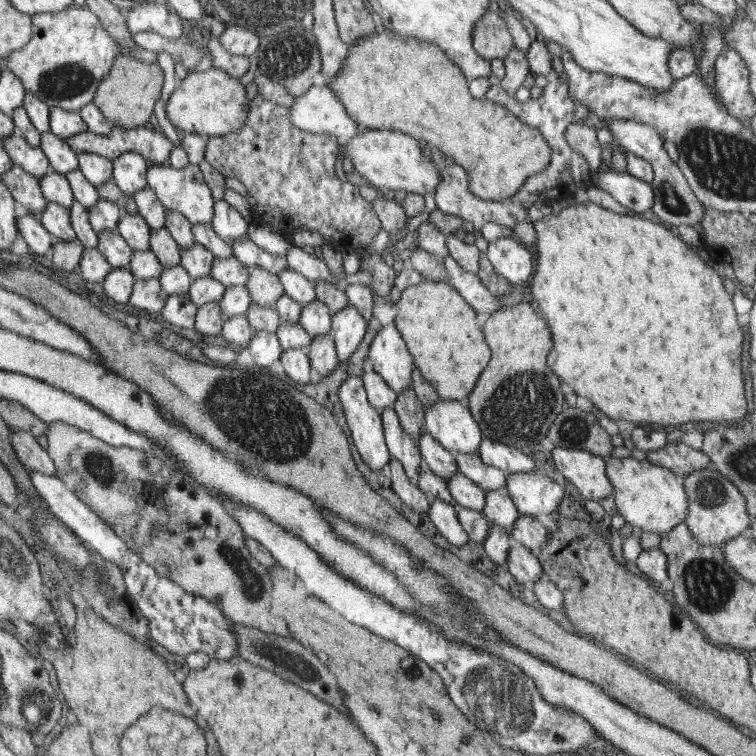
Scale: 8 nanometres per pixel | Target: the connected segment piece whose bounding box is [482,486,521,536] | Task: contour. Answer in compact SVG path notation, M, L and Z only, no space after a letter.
M500 487L496 490L485 492L486 500L483 508L483 513L488 521L492 520L494 524L498 524L500 528L504 528L509 536L514 530L514 522L520 516L519 510L510 498L507 488Z

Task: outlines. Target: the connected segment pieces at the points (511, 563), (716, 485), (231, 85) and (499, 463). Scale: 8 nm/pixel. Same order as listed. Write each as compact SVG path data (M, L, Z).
M510 539L507 565L508 572L514 577L515 584L524 583L530 586L544 576L539 558L534 556L529 548L514 539Z
M694 471L681 477L688 493L688 514L684 524L702 545L722 546L750 528L752 518L747 512L746 500L740 489L720 471Z
M214 67L188 74L168 99L165 107L167 118L173 126L185 130L186 134L207 137L236 132L247 123L249 115L249 98L246 98L244 87L240 84L240 79Z
M484 437L479 458L507 474L538 470L536 462L522 450Z

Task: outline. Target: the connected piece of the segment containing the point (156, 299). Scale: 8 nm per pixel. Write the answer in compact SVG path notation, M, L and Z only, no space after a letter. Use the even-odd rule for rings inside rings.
M137 279L133 284L129 302L135 312L144 314L149 311L154 315L155 312L162 310L168 297L169 294L164 292L159 279Z

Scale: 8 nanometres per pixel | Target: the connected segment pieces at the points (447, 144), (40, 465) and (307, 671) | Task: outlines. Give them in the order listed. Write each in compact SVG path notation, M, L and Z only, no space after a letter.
M386 29L381 34L374 33L370 37L364 37L360 41L356 41L354 45L348 48L348 57L345 59L342 70L328 81L328 86L339 96L343 101L348 114L358 123L368 129L380 130L386 129L389 131L396 131L406 133L416 137L421 143L432 144L441 150L446 156L450 155L456 163L462 165L468 173L470 179L470 192L474 193L481 199L500 200L510 199L512 195L518 193L518 190L527 183L527 179L540 172L542 172L551 162L551 145L543 136L539 129L527 125L522 119L517 117L511 108L506 108L500 103L489 101L485 96L479 99L474 98L468 91L469 80L464 76L460 70L459 65L444 54L443 50L438 49L436 45L424 43L422 41L409 41L406 36L398 35L393 30Z
M12 430L12 433L10 444L26 470L30 469L56 476L54 474L56 468L48 455L48 451L40 447L36 436L32 436L31 432L24 432L23 430Z
M232 622L232 625L234 625L235 629L235 639L239 640L239 657L241 659L278 673L286 680L292 681L295 685L308 688L308 692L320 696L322 700L328 700L328 704L340 708L340 712L346 714L346 708L344 708L342 698L340 698L338 688L336 688L336 676L332 672L328 672L328 668L314 655L312 649L305 648L292 637L282 637L274 633L266 633L260 631L259 628L236 622Z

